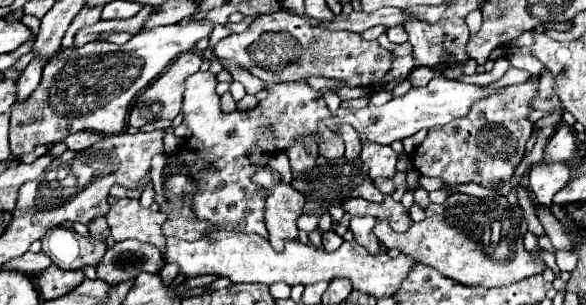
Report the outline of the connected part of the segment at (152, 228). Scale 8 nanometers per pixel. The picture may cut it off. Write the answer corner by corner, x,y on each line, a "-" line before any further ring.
109,199
111,209
105,215
111,237
115,241
125,239
139,239
143,243
153,243
155,247
163,249
165,235
161,231
161,223
167,219
161,211
151,211
143,207
137,199

